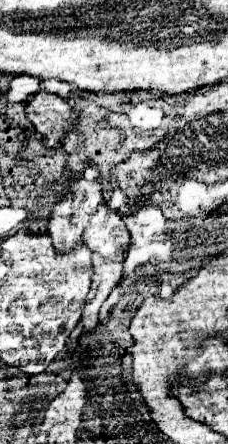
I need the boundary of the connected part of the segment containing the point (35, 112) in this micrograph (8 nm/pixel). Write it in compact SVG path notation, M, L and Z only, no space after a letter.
M40 89L26 101L26 115L34 123L36 131L52 141L46 143L48 147L60 145L68 127L72 127L76 121L76 113L68 101L48 93L46 89Z

